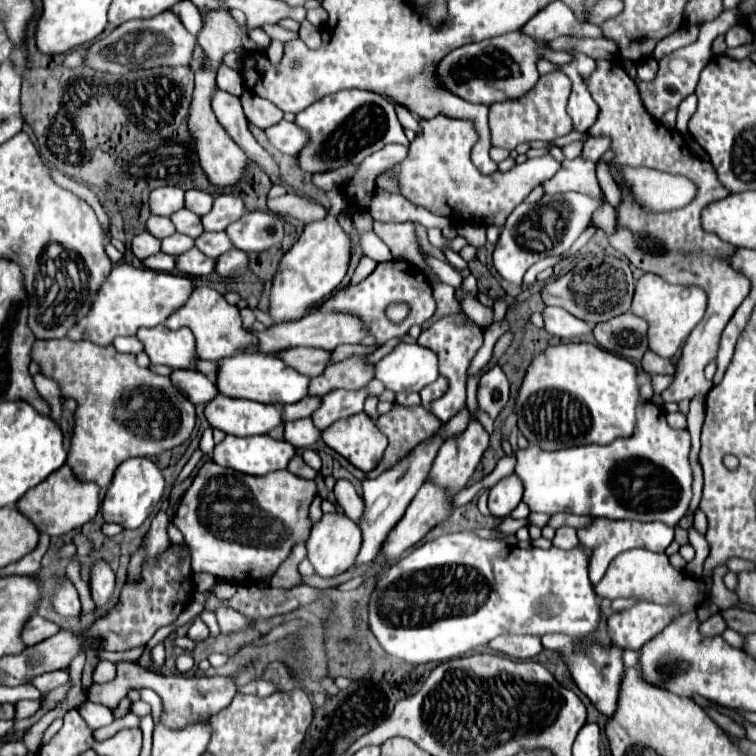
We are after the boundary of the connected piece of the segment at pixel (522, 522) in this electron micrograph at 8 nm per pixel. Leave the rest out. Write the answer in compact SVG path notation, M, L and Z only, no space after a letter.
M503 519L503 523L497 527L501 533L515 533L517 529L521 527L527 527L529 525L529 519Z

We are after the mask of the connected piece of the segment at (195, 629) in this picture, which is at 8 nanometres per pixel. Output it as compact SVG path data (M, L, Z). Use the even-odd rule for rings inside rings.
M197 617L197 619L193 621L193 625L189 627L189 631L187 631L187 637L193 639L193 641L205 639L205 637L209 637L209 627L207 627L207 625Z

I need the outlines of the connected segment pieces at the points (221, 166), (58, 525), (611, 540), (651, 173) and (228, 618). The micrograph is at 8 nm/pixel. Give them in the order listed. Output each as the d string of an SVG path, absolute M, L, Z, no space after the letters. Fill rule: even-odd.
M195 71L195 93L193 93L193 103L191 103L191 115L189 115L189 129L193 131L193 139L197 139L197 155L201 159L201 167L205 173L209 173L211 183L219 187L227 187L239 181L241 171L247 163L247 155L229 139L225 129L217 123L213 111L211 111L211 93L215 89L215 75L213 71Z
M65 463L65 467L53 471L53 475L49 475L49 479L45 479L45 483L41 483L33 491L29 491L29 495L25 495L25 499L21 499L21 503L17 503L17 507L23 515L27 515L39 527L41 533L59 537L73 529L83 527L97 515L97 511L101 507L99 485L93 481L91 483L81 481L73 473L73 469Z
M595 519L593 525L579 529L577 531L579 541L583 547L587 547L591 551L591 561L589 561L589 579L595 585L597 581L601 581L601 577L605 575L609 563L623 551L641 547L641 549L649 549L649 551L657 551L663 553L669 543L673 541L673 527L653 521L653 523L639 523L639 521L611 521L611 519Z
M646 167L621 169L623 187L637 195L637 201L649 211L669 211L683 207L695 195L693 183L685 177L675 177Z
M225 605L217 607L215 615L217 615L217 623L219 623L221 633L233 633L233 631L239 631L239 629L251 625L251 621L247 617L243 617L241 613L237 613Z

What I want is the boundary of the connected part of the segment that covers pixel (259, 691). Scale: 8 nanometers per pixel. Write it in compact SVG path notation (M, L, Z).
M251 681L247 685L243 685L243 693L251 693L251 695L259 695L259 697L267 697L275 691L273 683L267 681Z

